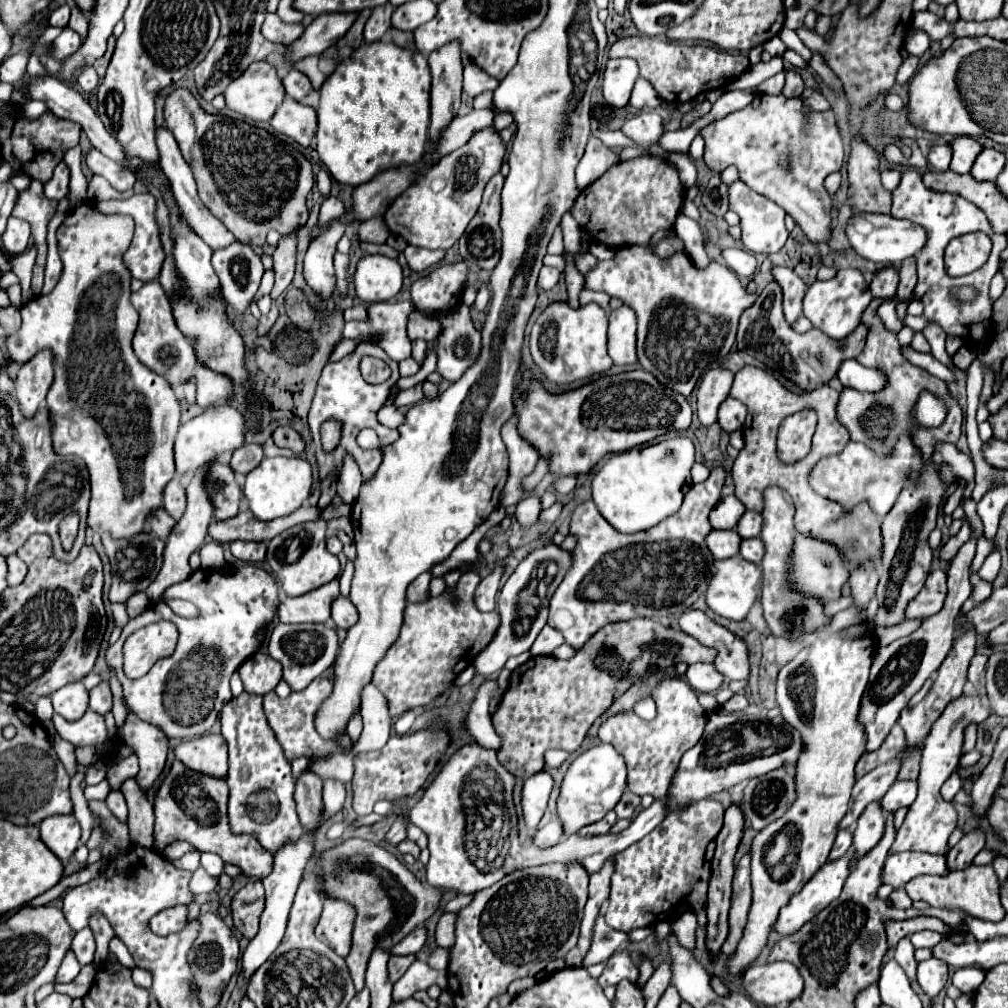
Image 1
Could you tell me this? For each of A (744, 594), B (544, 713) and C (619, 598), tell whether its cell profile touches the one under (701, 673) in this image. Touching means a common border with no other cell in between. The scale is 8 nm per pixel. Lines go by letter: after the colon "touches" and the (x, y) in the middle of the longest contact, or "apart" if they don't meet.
A: apart
B: touches (701, 662)
C: apart

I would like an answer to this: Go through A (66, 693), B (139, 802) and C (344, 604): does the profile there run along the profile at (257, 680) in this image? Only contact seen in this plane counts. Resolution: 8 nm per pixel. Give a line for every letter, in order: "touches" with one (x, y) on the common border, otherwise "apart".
A: apart
B: apart
C: apart

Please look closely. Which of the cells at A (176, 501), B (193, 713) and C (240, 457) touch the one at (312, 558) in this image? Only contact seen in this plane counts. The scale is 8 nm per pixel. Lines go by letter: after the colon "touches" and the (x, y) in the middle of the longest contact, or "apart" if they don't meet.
A: apart
B: touches (276, 582)
C: apart

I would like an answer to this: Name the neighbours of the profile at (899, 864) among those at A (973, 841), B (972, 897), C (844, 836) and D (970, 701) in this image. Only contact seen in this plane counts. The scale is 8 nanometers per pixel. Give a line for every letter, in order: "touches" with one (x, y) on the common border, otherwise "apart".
A: touches (946, 863)
B: touches (925, 874)
C: apart
D: touches (917, 851)

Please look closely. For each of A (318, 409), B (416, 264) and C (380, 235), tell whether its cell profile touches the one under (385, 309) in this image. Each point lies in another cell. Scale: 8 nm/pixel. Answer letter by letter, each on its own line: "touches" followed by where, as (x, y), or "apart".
A: touches (386, 352)
B: apart
C: apart

